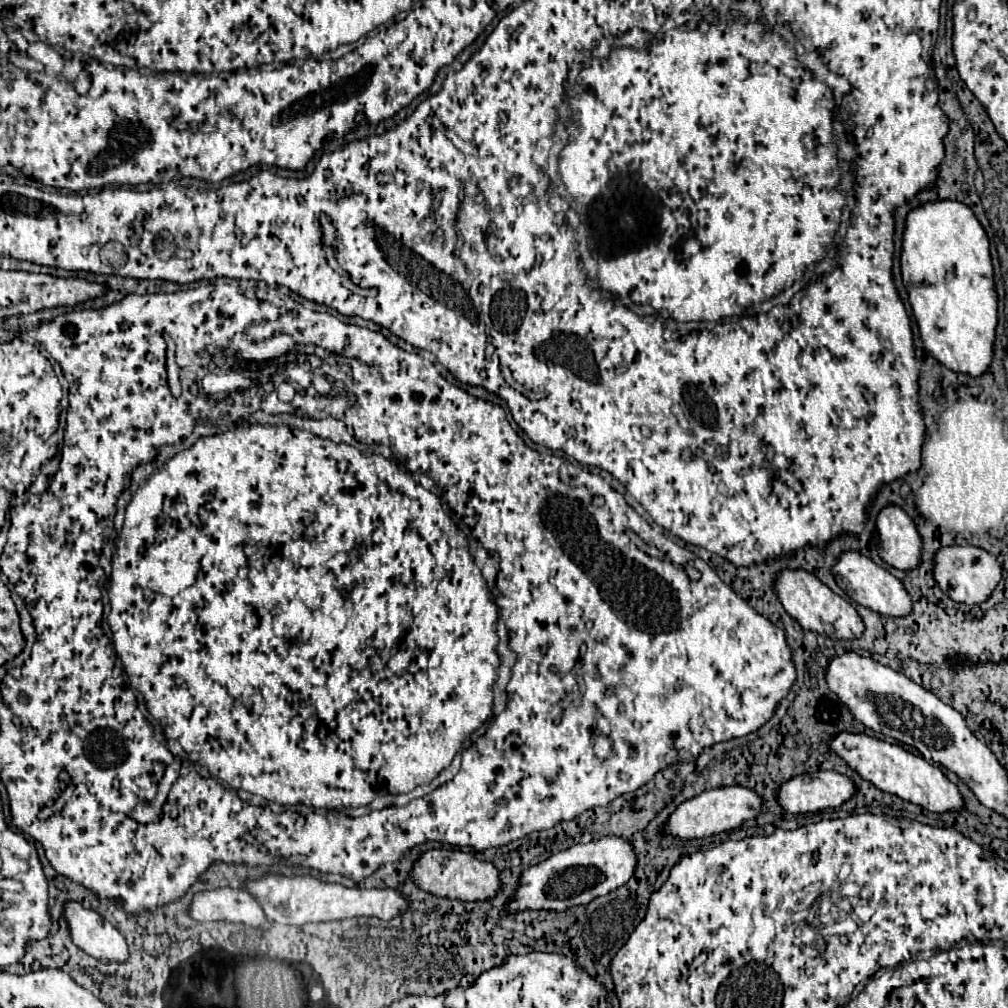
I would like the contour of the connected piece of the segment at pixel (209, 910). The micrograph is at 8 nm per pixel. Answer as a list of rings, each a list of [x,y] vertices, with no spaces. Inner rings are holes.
[[[212,889],[192,897],[188,915],[196,921],[230,921],[266,929],[270,921],[262,915],[258,901],[244,889]]]

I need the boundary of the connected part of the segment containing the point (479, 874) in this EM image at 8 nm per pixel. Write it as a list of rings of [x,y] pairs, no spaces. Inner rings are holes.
[[[428,849],[424,851],[410,869],[410,879],[416,887],[420,887],[426,893],[448,897],[448,899],[460,899],[460,901],[478,901],[478,899],[490,899],[496,895],[500,881],[498,881],[498,869],[492,863],[478,861],[474,855],[458,851],[458,849]]]

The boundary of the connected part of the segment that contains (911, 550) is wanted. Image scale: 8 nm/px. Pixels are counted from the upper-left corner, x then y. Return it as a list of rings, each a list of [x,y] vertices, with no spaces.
[[[888,505],[878,513],[876,545],[880,557],[896,569],[906,571],[920,565],[920,535],[912,519],[898,505]]]

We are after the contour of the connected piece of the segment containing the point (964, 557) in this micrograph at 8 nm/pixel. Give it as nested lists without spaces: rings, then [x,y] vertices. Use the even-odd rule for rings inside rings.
[[[962,545],[940,547],[934,555],[934,579],[938,587],[952,601],[966,603],[966,605],[980,605],[982,601],[990,597],[990,593],[1002,579],[1002,567],[990,553],[986,553],[980,547],[970,547],[970,545],[968,547],[962,547]]]

